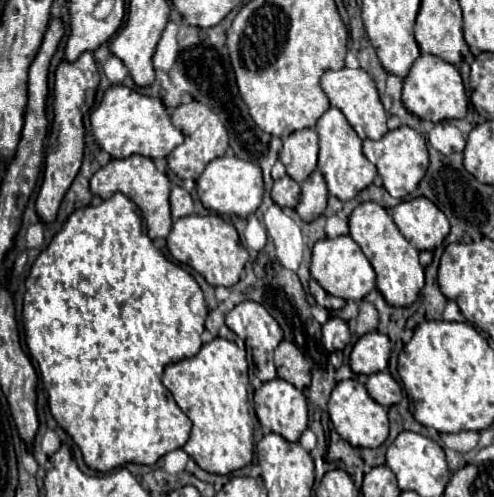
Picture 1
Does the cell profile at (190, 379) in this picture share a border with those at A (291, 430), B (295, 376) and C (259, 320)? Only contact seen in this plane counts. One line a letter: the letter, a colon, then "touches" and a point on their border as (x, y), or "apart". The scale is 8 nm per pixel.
A: touches (251, 406)
B: apart
C: touches (249, 360)

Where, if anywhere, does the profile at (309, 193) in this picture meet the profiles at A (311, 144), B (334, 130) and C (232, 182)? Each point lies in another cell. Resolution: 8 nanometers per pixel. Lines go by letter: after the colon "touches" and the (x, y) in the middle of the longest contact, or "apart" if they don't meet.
A: touches (308, 175)
B: touches (324, 179)
C: apart

